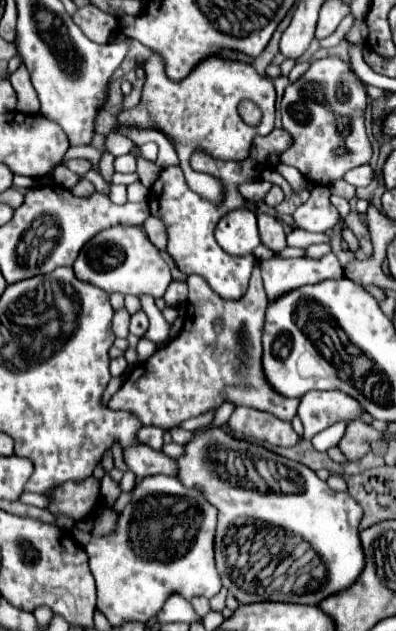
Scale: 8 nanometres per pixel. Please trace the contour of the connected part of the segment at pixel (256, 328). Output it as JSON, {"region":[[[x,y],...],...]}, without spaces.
{"region":[[[258,267],[252,273],[246,295],[238,301],[218,299],[200,275],[190,275],[186,315],[180,333],[130,371],[124,385],[108,401],[108,407],[132,411],[144,425],[156,425],[164,431],[208,409],[220,407],[226,401],[248,405],[290,421],[296,415],[300,399],[276,395],[276,391],[264,383],[264,373],[260,371],[260,339],[266,307],[268,299]]]}

